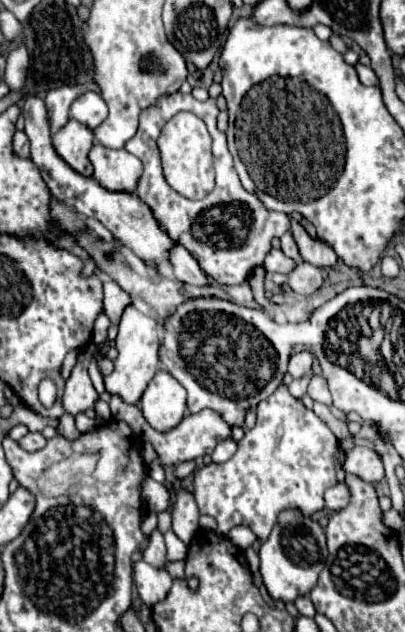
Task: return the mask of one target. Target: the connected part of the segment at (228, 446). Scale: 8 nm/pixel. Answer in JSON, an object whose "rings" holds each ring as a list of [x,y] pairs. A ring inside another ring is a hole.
{"rings":[[[227,438],[217,444],[217,448],[211,456],[213,456],[213,462],[227,462],[235,452],[237,452],[237,442],[233,438]]]}

